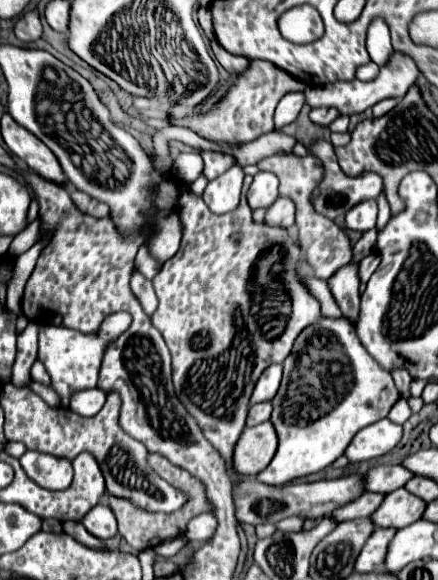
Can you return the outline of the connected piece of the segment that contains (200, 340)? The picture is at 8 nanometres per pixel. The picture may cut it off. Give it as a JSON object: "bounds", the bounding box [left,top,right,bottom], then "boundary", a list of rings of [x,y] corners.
{"bounds":[152,175,320,473],"boundary":[[[246,175],[240,205],[224,215],[210,213],[204,201],[192,195],[188,185],[182,185],[182,195],[176,207],[180,211],[184,239],[178,253],[166,261],[160,273],[152,279],[160,301],[156,313],[152,315],[152,325],[162,333],[172,353],[176,395],[188,413],[196,417],[206,439],[222,453],[222,457],[226,457],[230,473],[232,451],[246,427],[250,395],[260,373],[272,363],[282,363],[284,357],[290,355],[298,333],[320,317],[318,301],[298,281],[296,261],[300,257],[300,249],[292,235],[288,237],[286,229],[252,221],[252,209],[246,203],[246,189],[250,183],[252,177]]]}

